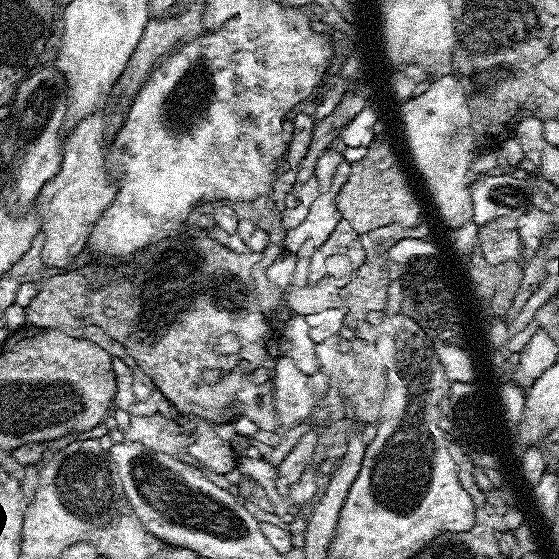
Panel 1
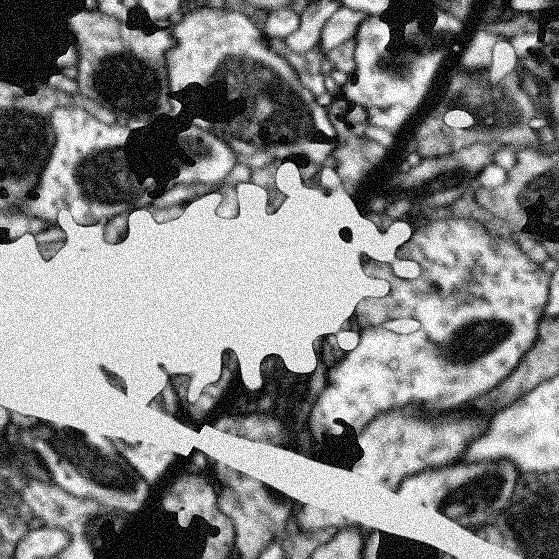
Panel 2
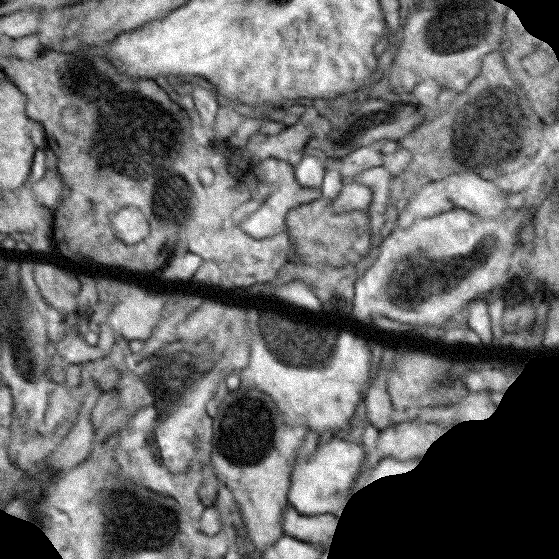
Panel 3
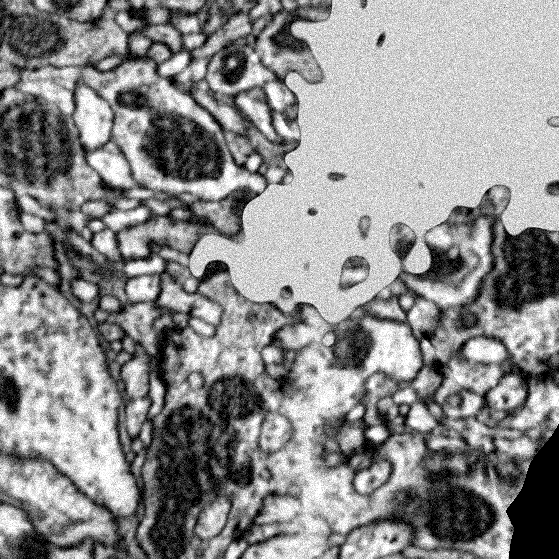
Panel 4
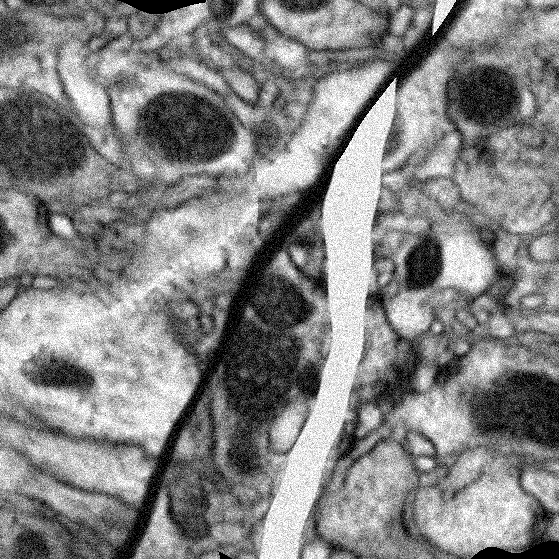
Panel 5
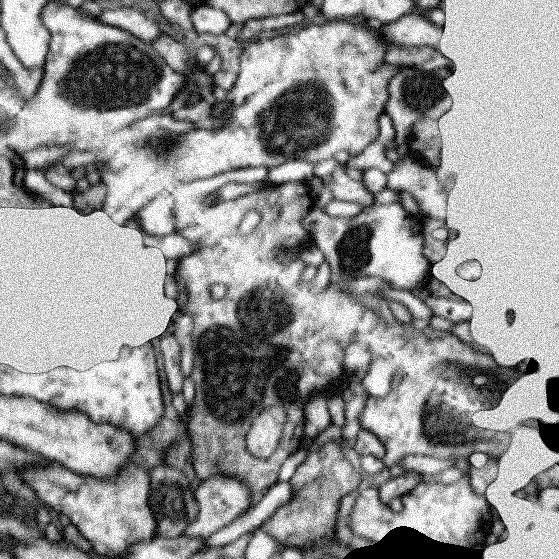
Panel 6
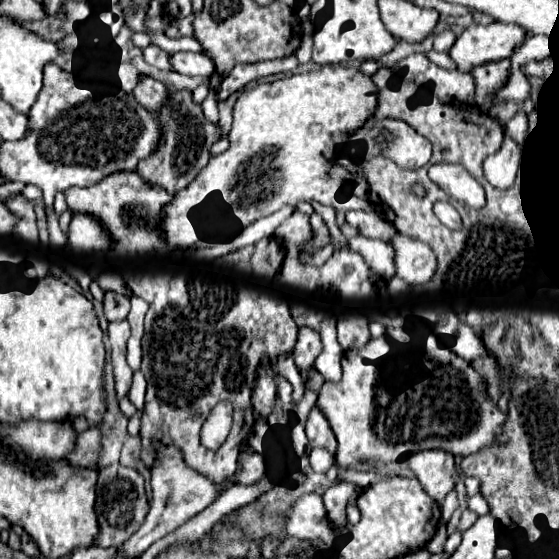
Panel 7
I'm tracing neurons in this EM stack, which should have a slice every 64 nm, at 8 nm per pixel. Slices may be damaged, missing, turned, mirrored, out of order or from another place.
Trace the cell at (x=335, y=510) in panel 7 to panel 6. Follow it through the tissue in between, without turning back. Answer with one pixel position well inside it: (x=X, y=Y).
(x=395, y=489)

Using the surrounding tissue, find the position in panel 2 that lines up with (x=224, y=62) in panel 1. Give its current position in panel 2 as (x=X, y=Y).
(x=502, y=310)

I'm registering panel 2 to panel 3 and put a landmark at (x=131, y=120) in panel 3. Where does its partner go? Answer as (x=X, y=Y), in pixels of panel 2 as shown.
(x=282, y=387)

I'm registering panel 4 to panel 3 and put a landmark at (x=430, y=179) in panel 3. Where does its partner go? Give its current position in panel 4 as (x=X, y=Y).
(x=99, y=177)

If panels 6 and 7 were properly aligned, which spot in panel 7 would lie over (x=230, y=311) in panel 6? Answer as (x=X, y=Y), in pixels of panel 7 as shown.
(x=179, y=291)

